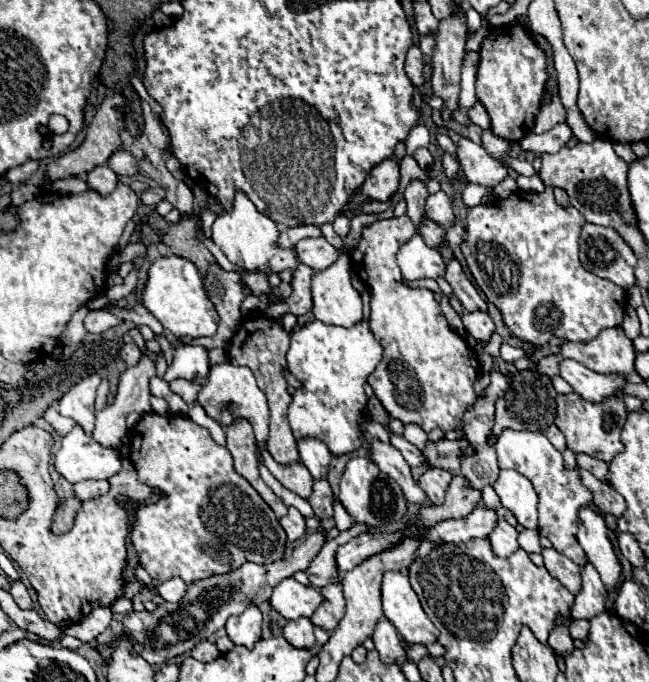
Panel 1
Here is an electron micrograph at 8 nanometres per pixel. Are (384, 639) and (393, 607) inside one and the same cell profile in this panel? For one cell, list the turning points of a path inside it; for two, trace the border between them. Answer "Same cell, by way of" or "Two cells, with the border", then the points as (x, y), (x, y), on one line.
Two cells, with the border (384, 617), (387, 617), (389, 619), (389, 622), (393, 624), (395, 630), (397, 630), (398, 635), (402, 639)

